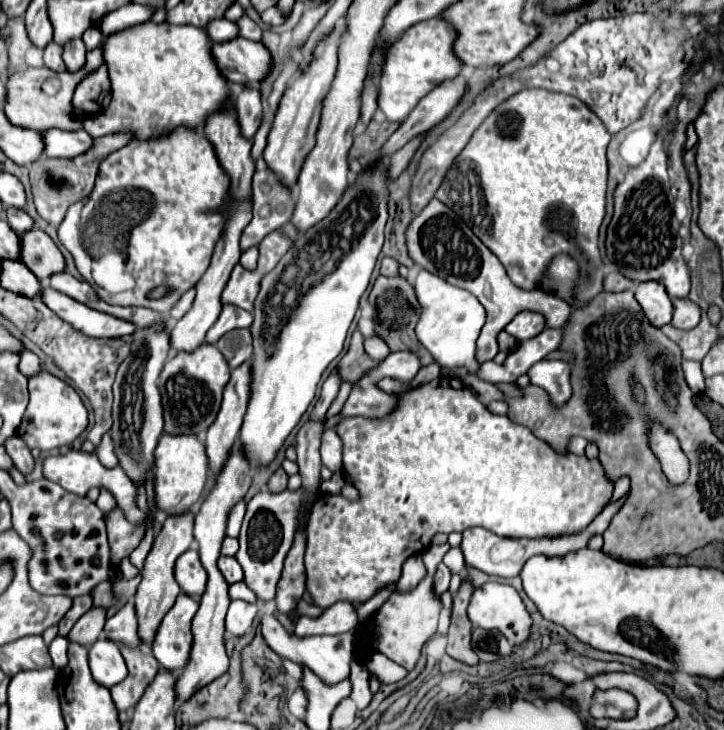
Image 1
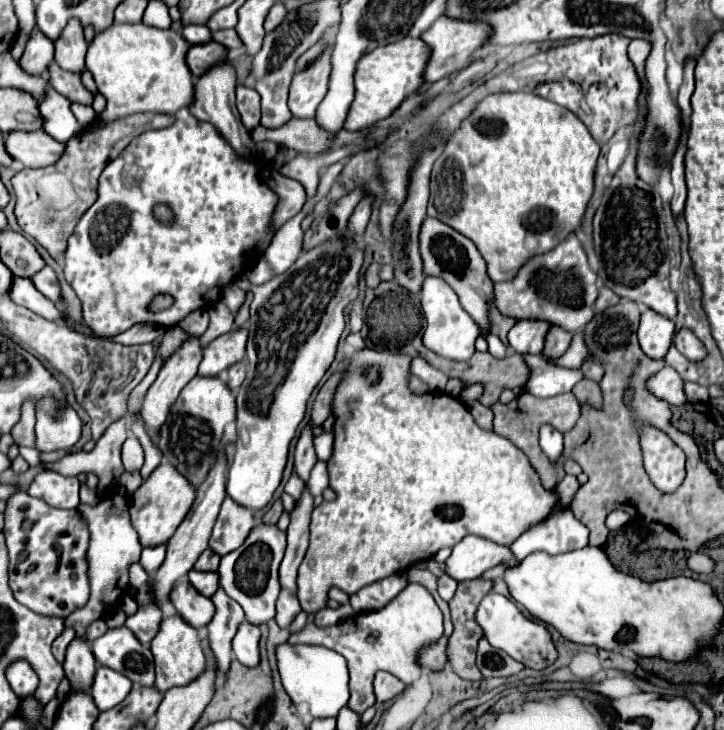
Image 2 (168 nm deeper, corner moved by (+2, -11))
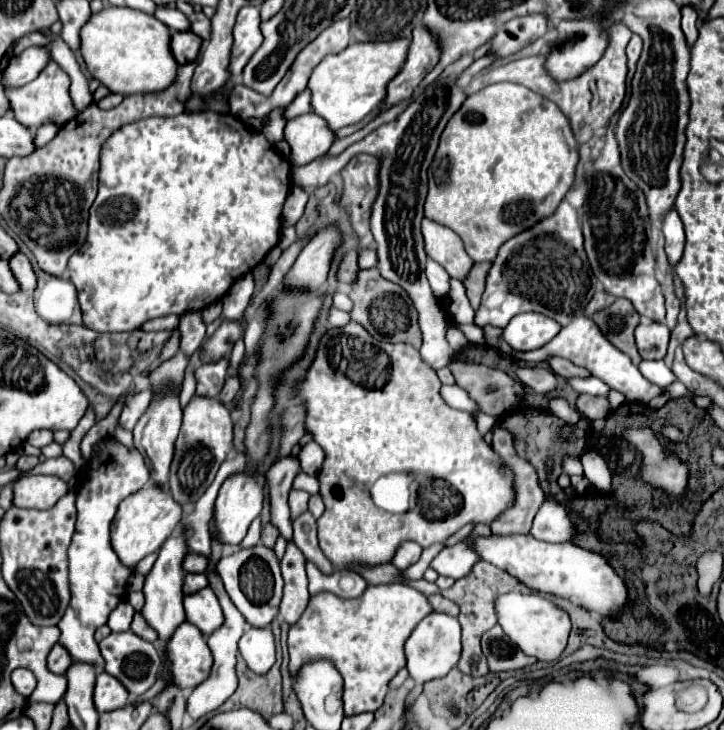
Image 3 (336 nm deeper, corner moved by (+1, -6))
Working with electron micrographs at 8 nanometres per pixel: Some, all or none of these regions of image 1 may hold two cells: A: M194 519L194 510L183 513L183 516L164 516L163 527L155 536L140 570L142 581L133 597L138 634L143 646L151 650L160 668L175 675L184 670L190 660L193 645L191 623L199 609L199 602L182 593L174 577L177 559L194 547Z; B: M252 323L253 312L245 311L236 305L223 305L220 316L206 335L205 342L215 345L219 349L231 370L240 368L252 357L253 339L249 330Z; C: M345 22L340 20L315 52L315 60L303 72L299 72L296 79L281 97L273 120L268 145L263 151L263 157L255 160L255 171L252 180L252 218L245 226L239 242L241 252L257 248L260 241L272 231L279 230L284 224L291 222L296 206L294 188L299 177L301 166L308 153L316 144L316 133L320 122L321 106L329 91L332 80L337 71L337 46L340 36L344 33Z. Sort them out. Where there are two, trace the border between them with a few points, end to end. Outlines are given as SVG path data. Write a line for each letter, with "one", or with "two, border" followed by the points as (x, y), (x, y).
A: two, border (181, 592), (157, 625), (150, 649)
B: two, border (248, 328), (235, 328), (226, 332), (215, 344)
C: two, border (262, 158), (276, 173), (292, 187)

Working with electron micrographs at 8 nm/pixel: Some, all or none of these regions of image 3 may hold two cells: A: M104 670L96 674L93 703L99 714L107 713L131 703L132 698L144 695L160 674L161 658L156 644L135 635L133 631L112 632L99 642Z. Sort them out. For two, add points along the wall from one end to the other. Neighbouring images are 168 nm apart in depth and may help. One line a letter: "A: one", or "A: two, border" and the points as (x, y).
A: two, border (104, 671), (117, 679), (132, 697)

